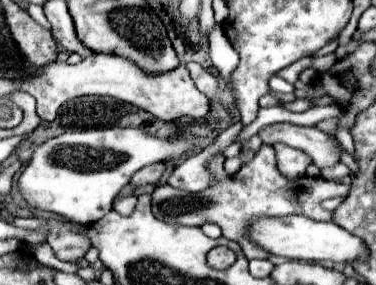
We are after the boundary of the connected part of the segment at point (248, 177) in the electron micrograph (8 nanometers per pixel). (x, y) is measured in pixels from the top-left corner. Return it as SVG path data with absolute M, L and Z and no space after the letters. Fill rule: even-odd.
M263 144L255 158L245 164L237 174L229 176L223 170L223 156L212 158L207 163L207 168L213 176L219 178L219 182L213 188L207 188L199 194L189 194L183 190L175 190L169 184L155 186L151 194L153 202L153 214L159 220L165 220L167 224L183 224L183 226L203 226L205 222L215 222L223 236L227 240L235 240L241 244L243 254L247 260L255 258L267 258L269 254L261 248L257 248L245 228L249 224L249 218L253 216L285 216L285 214L305 214L313 220L329 220L329 210L321 208L321 202L327 198L337 198L337 196L349 196L351 186L341 184L341 182L329 182L325 178L299 178L299 180L289 180L285 178L277 166L275 166L275 150L273 146Z

